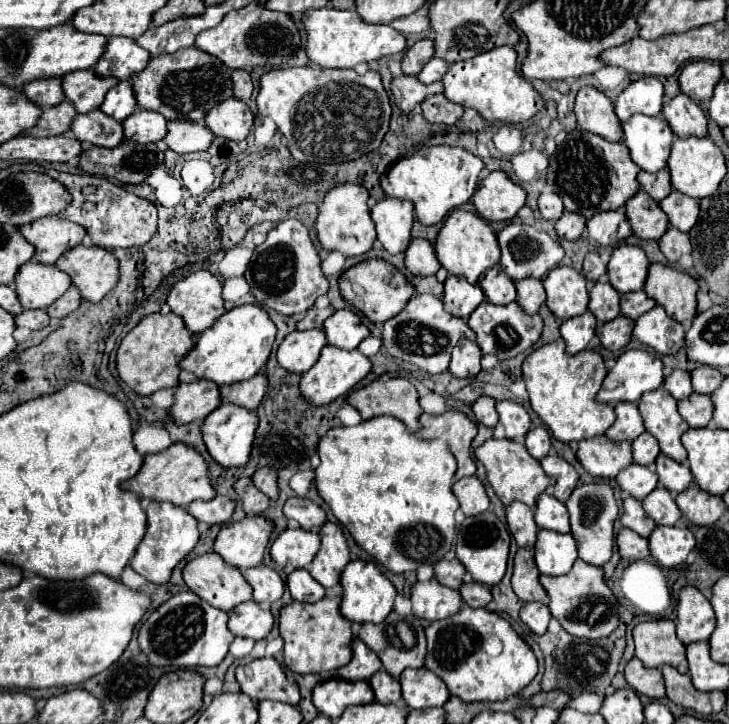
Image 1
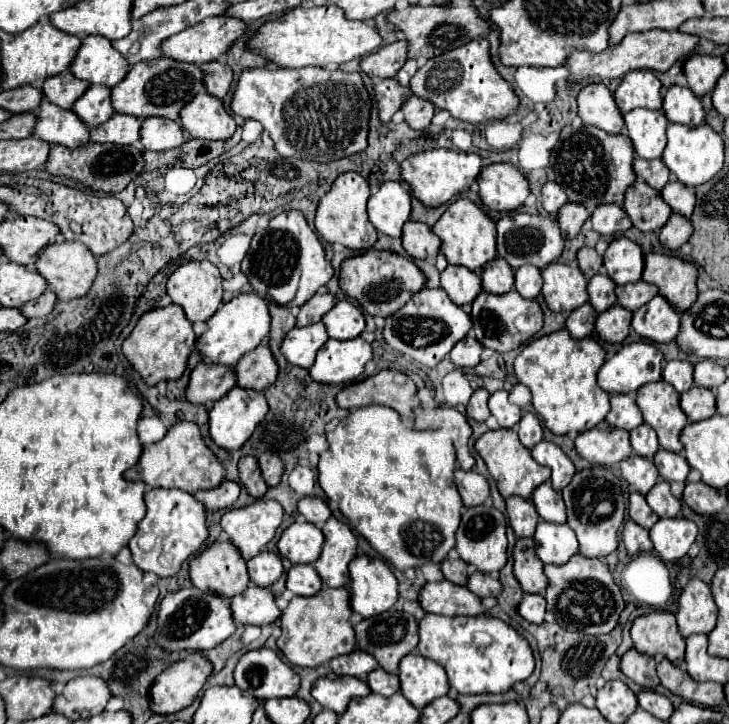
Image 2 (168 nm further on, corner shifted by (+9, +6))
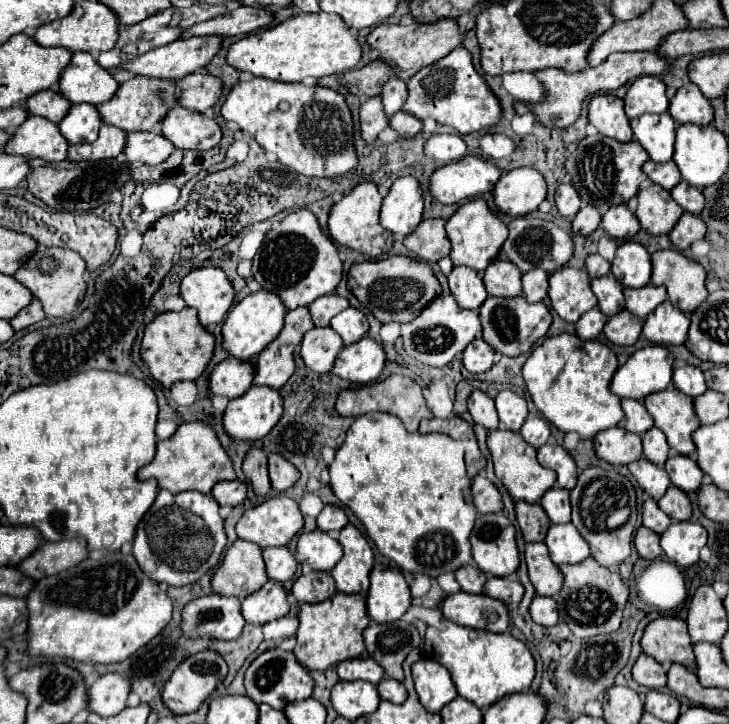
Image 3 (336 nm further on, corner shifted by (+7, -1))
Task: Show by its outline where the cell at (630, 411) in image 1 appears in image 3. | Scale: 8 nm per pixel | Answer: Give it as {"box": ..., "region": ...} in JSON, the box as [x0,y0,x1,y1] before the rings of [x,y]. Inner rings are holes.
{"box":[620,400,654,434],"region":[[[622,400],[622,410],[624,410],[624,420],[620,420],[620,428],[634,432],[634,434],[644,434],[646,430],[650,430],[654,426],[652,416],[648,414],[648,410],[642,406],[642,402],[638,400]]]}

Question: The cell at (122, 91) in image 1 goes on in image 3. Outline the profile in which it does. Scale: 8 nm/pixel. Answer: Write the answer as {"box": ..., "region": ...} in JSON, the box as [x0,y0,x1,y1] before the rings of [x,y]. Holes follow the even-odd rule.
{"box":[58,104,102,144],"region":[[[74,104],[58,126],[60,126],[64,138],[68,138],[70,144],[94,142],[98,138],[102,118],[100,118],[100,112],[98,112],[96,106]]]}

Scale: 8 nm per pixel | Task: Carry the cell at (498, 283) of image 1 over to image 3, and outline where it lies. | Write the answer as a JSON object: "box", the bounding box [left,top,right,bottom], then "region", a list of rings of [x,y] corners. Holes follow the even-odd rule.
{"box":[482,256,522,298],"region":[[[500,256],[488,266],[488,270],[484,270],[482,280],[484,280],[484,286],[490,296],[512,298],[512,296],[522,294],[520,276],[522,276],[522,272],[516,270],[516,266],[512,266],[512,262],[508,262],[508,258]]]}

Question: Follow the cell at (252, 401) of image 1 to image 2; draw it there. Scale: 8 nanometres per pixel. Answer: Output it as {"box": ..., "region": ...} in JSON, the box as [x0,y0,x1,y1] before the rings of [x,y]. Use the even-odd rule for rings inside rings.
{"box":[236,343,278,391],"region":[[[262,343],[254,351],[246,353],[236,365],[236,375],[238,387],[242,389],[264,391],[270,383],[274,383],[278,377],[278,363],[274,361],[268,343]]]}

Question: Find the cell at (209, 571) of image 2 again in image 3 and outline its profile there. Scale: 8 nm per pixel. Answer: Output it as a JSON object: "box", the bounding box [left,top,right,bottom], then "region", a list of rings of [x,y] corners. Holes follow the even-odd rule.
{"box":[210,540,268,600],"region":[[[236,540],[224,554],[222,564],[216,568],[210,586],[214,594],[220,596],[236,596],[240,600],[244,600],[248,594],[254,594],[256,590],[260,590],[260,586],[264,586],[264,582],[268,582],[266,574],[264,574],[264,560],[260,558],[262,550],[256,544],[248,544],[246,540]]]}

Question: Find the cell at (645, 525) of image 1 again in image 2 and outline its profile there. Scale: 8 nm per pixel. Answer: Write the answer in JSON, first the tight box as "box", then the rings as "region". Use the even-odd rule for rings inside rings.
{"box":[628,493,660,529],"region":[[[632,493],[630,495],[628,513],[630,513],[630,519],[634,519],[644,529],[652,529],[652,525],[660,519],[658,515],[654,515],[654,511],[650,509],[650,505],[646,503],[646,497],[642,493]]]}

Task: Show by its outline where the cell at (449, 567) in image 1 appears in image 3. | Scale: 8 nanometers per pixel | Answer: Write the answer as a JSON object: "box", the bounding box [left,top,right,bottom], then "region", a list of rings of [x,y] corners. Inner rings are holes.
{"box":[456,564,486,594],"region":[[[474,564],[470,566],[462,566],[456,570],[456,580],[460,584],[460,588],[468,594],[480,594],[486,582],[486,576],[480,568],[476,568]]]}

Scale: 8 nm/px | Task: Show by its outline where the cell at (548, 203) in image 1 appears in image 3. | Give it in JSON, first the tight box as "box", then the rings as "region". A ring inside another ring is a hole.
{"box":[554,184,580,220],"region":[[[560,184],[556,188],[554,202],[556,202],[558,214],[562,218],[566,218],[566,220],[572,220],[576,216],[576,212],[580,210],[580,198],[578,198],[578,194],[576,194],[572,184]]]}

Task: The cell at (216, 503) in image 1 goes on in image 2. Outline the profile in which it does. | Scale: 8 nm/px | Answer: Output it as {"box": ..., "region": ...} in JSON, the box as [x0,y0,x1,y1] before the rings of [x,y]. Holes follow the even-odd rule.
{"box":[194,479,240,509],"region":[[[224,479],[218,487],[214,489],[202,489],[198,493],[194,493],[194,497],[198,501],[202,501],[206,505],[206,509],[226,509],[232,507],[232,503],[238,499],[240,495],[240,485],[234,481]]]}

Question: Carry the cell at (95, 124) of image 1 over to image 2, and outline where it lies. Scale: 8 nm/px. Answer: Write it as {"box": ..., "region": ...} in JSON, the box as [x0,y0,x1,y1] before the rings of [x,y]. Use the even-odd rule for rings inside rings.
{"box":[34,101,90,147],"region":[[[42,101],[38,107],[38,123],[34,125],[34,137],[50,145],[80,147],[90,139],[88,127],[68,109],[60,109],[48,101]]]}

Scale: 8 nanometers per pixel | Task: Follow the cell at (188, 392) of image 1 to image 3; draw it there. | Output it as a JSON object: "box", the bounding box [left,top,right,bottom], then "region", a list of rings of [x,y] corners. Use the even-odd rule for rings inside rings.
{"box":[208,358,254,398],"region":[[[226,358],[214,366],[208,378],[208,396],[214,394],[226,398],[238,398],[252,386],[254,368],[250,362],[236,362],[236,358]]]}

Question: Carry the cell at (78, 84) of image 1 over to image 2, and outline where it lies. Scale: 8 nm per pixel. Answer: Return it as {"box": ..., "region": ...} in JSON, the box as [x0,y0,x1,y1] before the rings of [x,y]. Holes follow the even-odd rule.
{"box":[42,71,88,109],"region":[[[70,71],[54,75],[42,85],[44,97],[62,109],[70,109],[86,89],[88,83],[80,83],[80,79],[74,79],[74,75],[70,75]]]}

